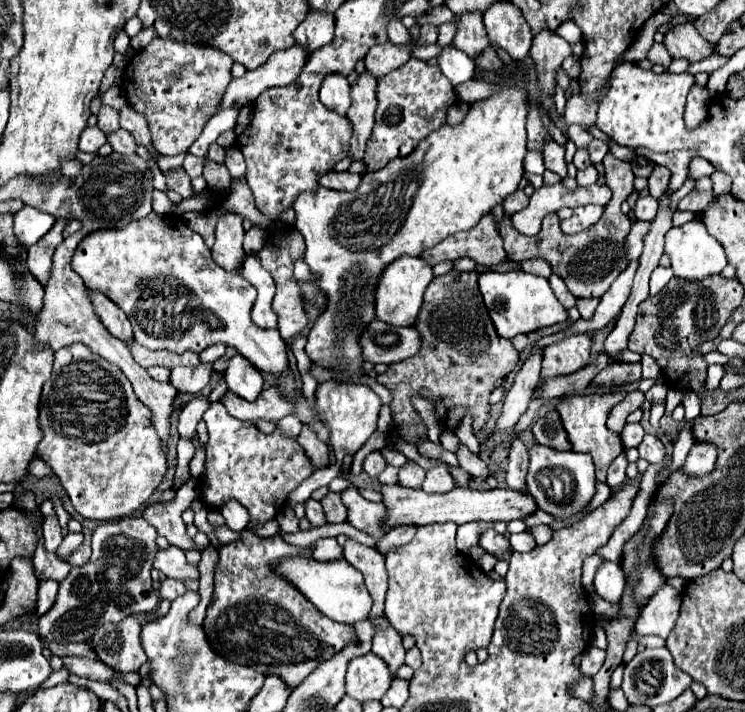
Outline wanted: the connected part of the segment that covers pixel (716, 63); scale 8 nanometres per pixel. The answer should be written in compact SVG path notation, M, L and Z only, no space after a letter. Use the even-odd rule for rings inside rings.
M715 54L715 56L709 56L709 58L705 58L705 60L701 60L701 62L693 64L693 66L689 66L689 72L691 72L691 74L697 74L697 72L713 72L713 70L725 66L727 60L729 60L729 58Z

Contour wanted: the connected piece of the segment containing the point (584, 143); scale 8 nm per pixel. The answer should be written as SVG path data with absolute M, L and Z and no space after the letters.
M569 126L569 140L573 140L577 148L585 148L587 150L589 142L593 140L593 136L589 132L585 132L583 126Z

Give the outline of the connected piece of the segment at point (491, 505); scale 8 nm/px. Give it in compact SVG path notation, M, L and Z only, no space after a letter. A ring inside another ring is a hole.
M383 486L383 504L387 508L385 512L385 528L391 530L395 526L403 524L413 524L413 526L423 526L423 524L435 524L435 522L455 522L455 524L465 524L471 520L485 520L485 522L511 522L511 520L523 520L531 512L537 510L535 500L531 496L525 496L523 492L515 490L465 490L465 488L455 488L447 494L427 494L423 490L413 490L405 486Z

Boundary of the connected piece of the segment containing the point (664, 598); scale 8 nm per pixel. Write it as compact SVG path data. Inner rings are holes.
M663 584L643 606L635 632L639 636L651 634L651 636L659 636L665 640L675 626L679 606L681 606L681 594L673 586Z

